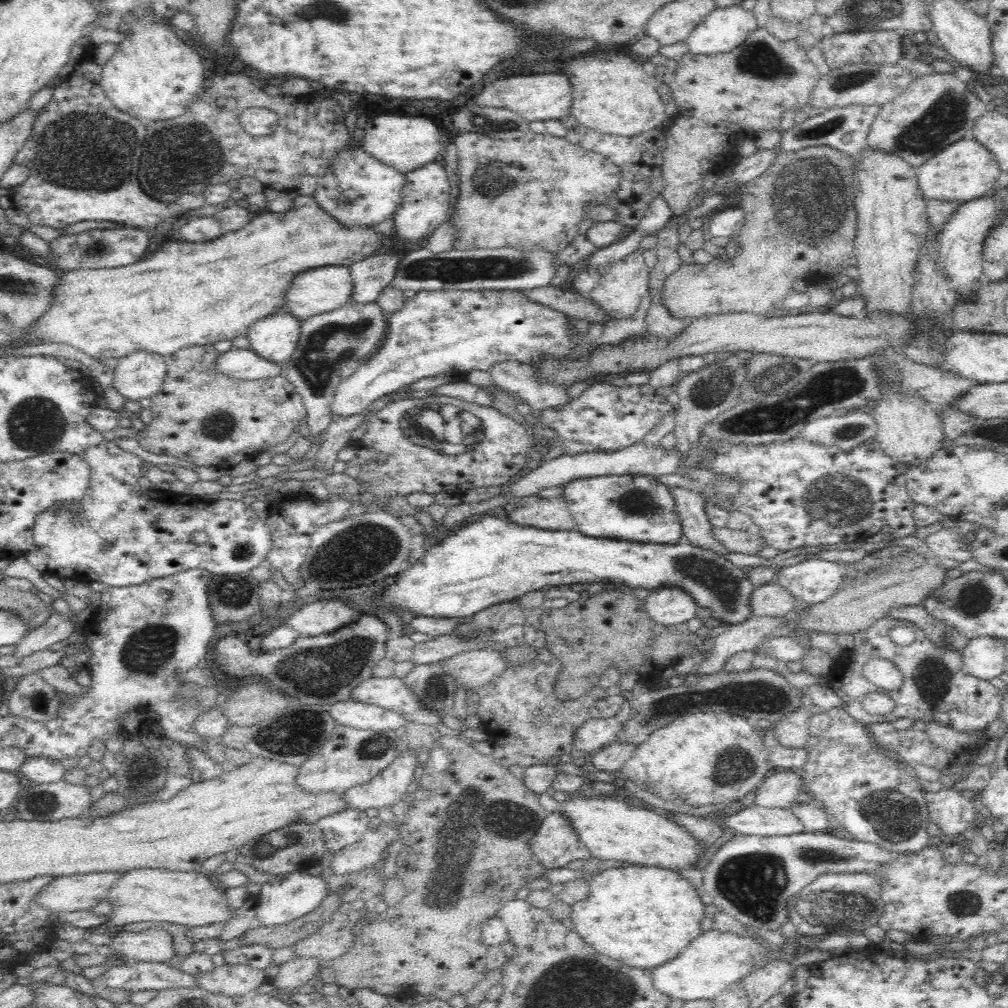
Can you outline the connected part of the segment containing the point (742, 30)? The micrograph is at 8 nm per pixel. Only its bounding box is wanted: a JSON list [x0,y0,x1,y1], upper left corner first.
[684,6,757,55]

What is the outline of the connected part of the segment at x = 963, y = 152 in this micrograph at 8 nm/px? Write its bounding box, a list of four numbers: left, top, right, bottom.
[915,138,1002,203]

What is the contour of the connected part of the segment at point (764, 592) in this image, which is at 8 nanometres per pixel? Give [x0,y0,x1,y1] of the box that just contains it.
[750,582,797,616]

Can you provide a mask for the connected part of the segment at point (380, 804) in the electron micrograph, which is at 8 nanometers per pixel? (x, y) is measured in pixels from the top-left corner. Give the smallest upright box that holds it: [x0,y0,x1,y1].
[341,752,418,812]

